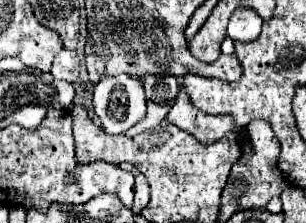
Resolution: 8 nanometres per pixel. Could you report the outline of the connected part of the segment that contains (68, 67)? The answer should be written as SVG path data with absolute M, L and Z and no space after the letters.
M63 49L57 59L53 61L53 67L51 67L51 75L57 77L57 79L65 79L65 81L79 81L79 55L77 51L69 51L69 49Z

